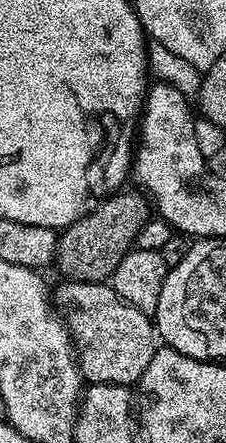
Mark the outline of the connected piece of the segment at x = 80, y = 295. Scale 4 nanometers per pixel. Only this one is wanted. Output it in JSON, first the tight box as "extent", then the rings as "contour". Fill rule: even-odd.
{"extent":[53,281,157,387],"contour":[[[63,281],[60,284],[59,288],[54,288],[53,299],[58,310],[65,316],[67,332],[71,334],[71,342],[79,361],[79,372],[84,380],[88,384],[112,383],[122,387],[138,384],[145,369],[149,369],[149,361],[153,361],[153,353],[157,346],[157,332],[152,316],[141,313],[141,309],[133,309],[133,305],[117,297],[117,293],[107,283]]]}

